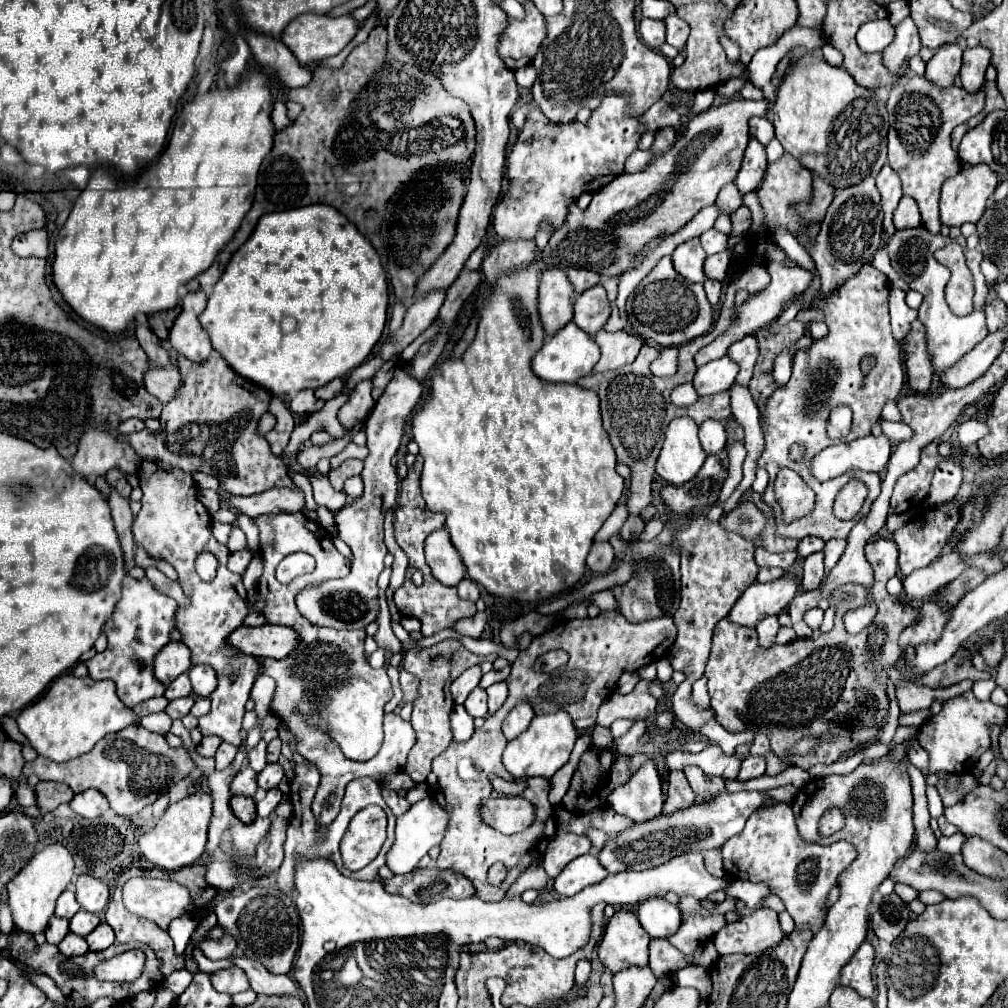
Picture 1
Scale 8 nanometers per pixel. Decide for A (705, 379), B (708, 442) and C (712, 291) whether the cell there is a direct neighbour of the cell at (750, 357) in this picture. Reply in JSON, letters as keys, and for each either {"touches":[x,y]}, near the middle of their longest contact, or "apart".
{"A":{"touches":[736,364]},"B":"apart","C":"apart"}

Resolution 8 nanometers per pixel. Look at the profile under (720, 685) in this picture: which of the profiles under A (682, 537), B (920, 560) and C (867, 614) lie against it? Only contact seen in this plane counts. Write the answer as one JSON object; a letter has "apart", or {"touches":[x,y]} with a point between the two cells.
{"A":{"touches":[711,644]},"B":{"touches":[897,551]},"C":{"touches":[856,609]}}

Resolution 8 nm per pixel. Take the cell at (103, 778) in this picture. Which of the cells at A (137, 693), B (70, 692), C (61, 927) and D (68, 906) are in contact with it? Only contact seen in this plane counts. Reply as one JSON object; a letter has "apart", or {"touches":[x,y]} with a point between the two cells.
{"A":"apart","B":{"touches":[85,752]},"C":"apart","D":"apart"}

